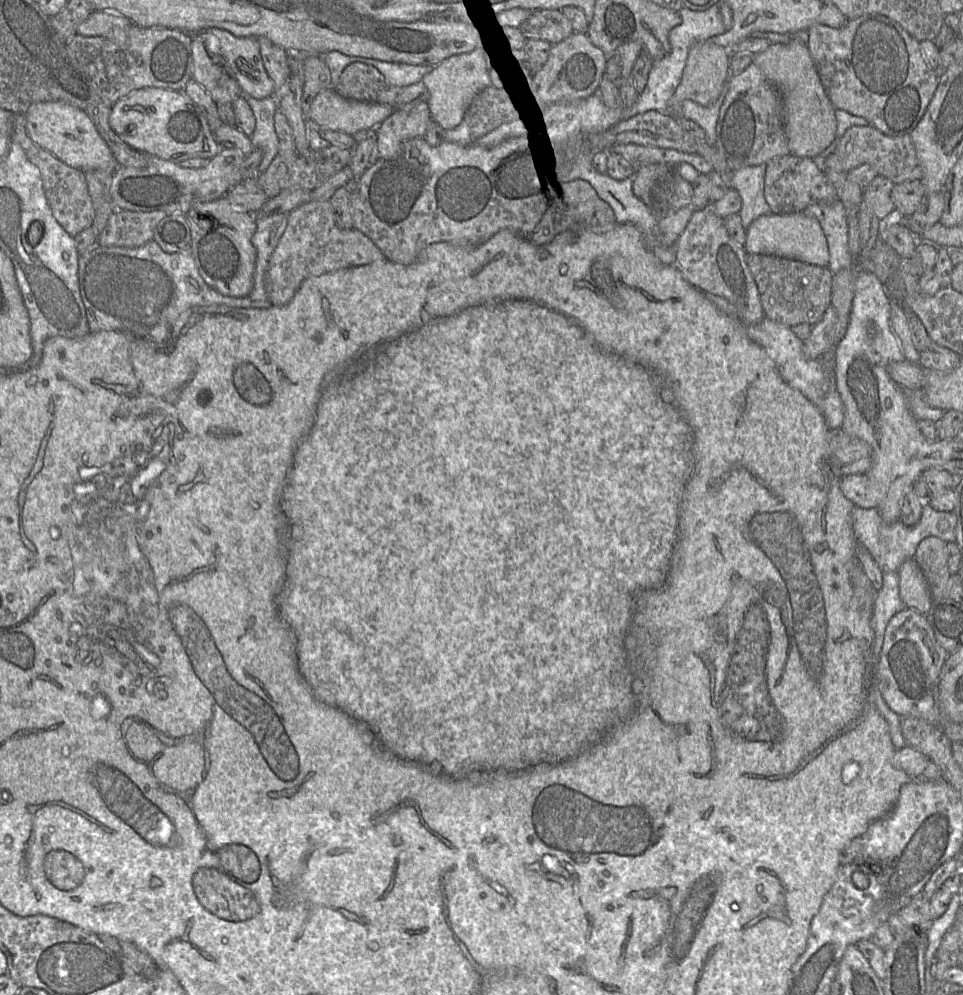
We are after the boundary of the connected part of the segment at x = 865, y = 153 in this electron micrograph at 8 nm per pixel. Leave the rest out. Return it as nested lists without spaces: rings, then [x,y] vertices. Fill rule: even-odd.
[[[854,126],[844,133],[834,153],[838,156],[846,172],[863,164],[868,164],[878,176],[883,176],[894,184],[909,180],[920,181],[923,177],[923,170],[910,134],[889,136],[873,126]]]

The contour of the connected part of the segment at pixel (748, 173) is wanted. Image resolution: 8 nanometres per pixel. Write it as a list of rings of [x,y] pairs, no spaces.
[[[766,163],[738,169],[730,175],[730,187],[736,189],[742,199],[739,212],[742,225],[747,230],[753,221],[772,213],[764,195]]]

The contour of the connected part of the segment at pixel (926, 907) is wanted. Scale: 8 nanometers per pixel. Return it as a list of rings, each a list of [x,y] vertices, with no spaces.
[[[921,891],[909,904],[892,914],[887,922],[895,937],[896,934],[904,934],[909,929],[928,933],[933,921],[930,900]]]

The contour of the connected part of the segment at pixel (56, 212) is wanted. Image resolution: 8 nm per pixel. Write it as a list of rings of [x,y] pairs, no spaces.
[[[21,113],[15,115],[14,140],[22,147],[28,160],[37,167],[54,218],[67,233],[74,237],[86,227],[91,226],[94,217],[94,209],[86,183],[85,172],[65,164],[52,153],[36,145],[27,134],[25,118],[22,120]]]

